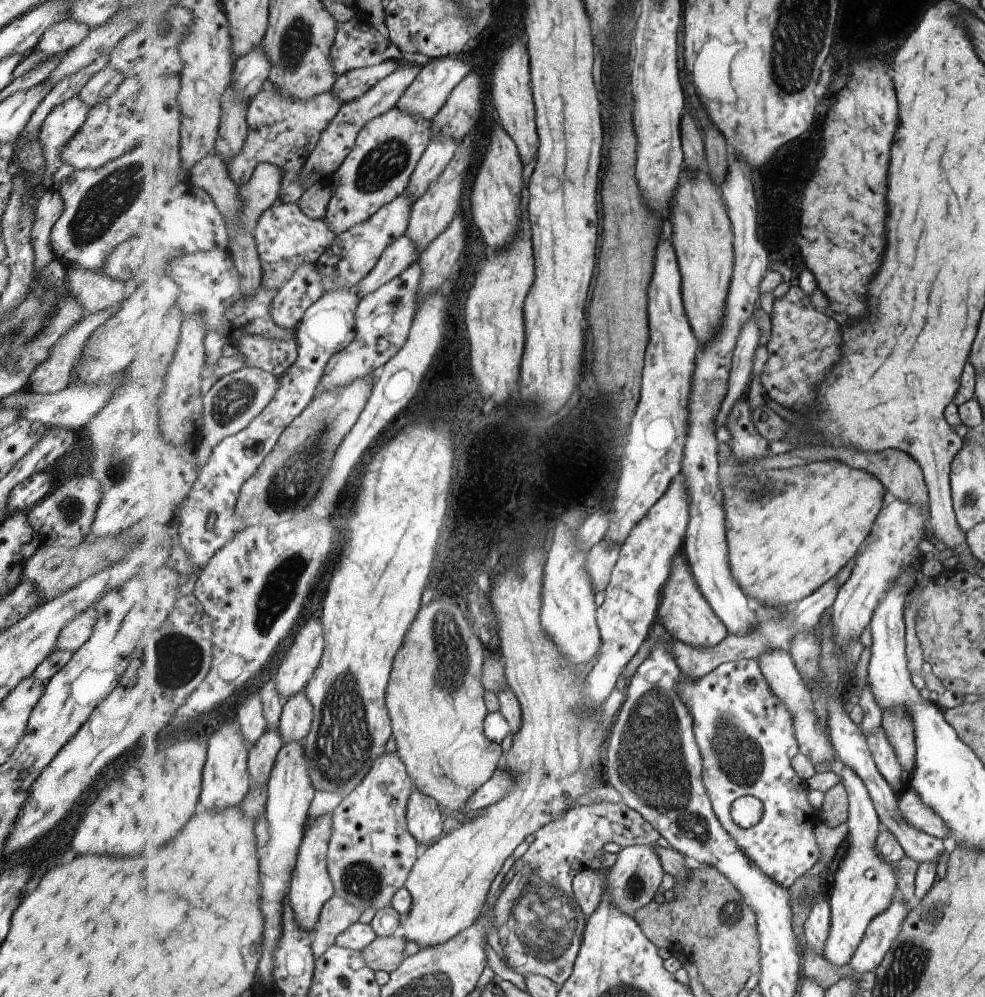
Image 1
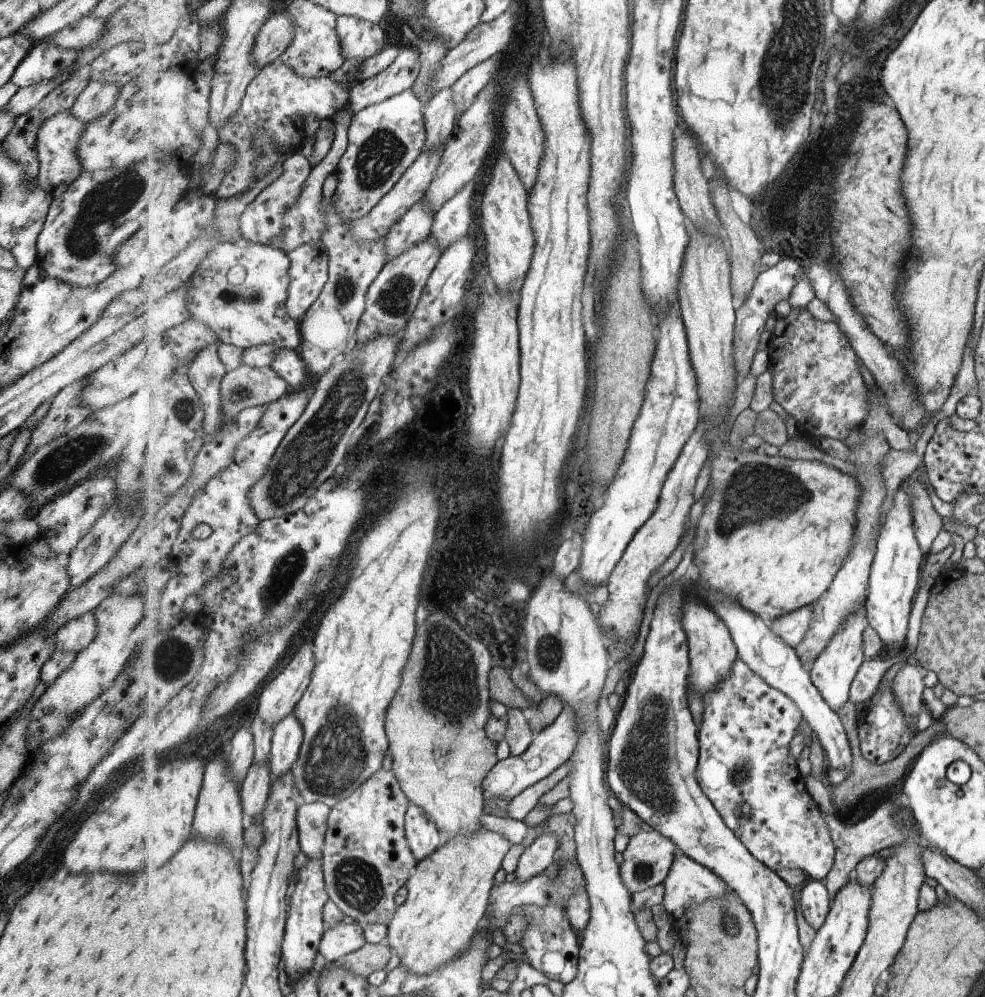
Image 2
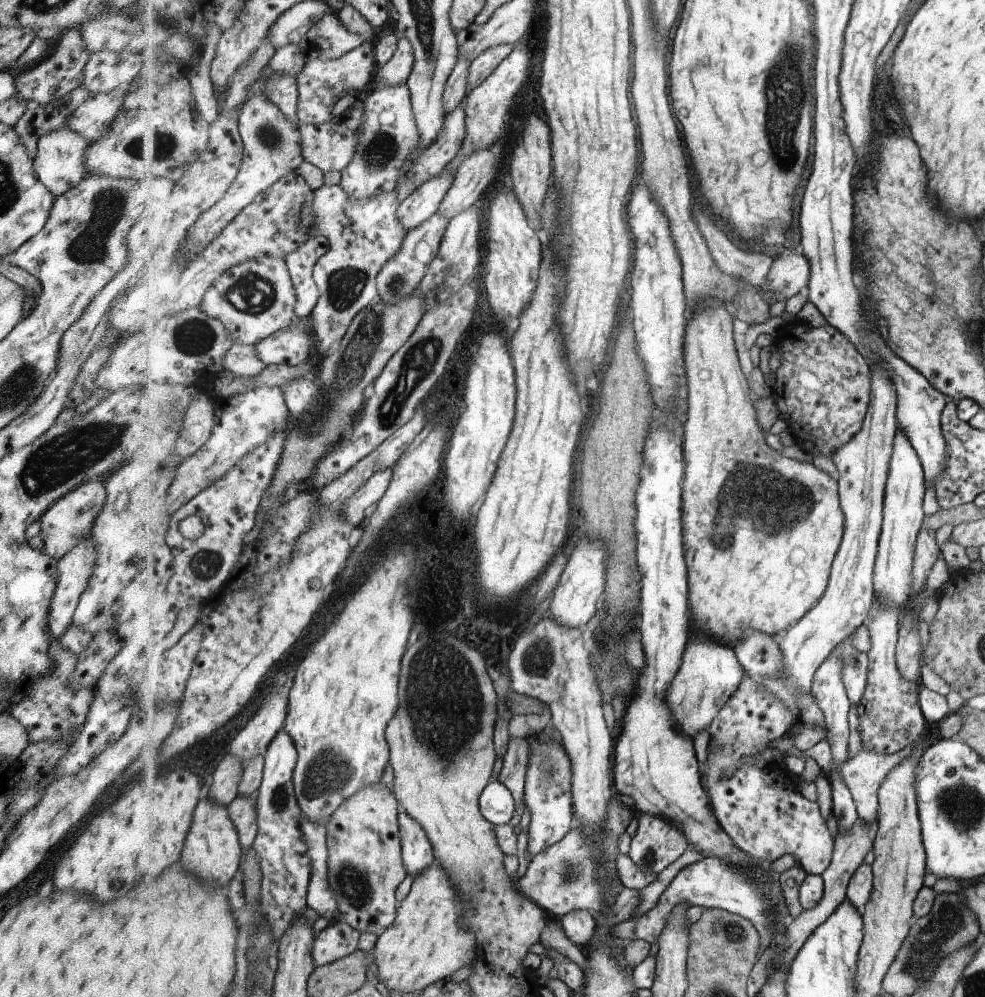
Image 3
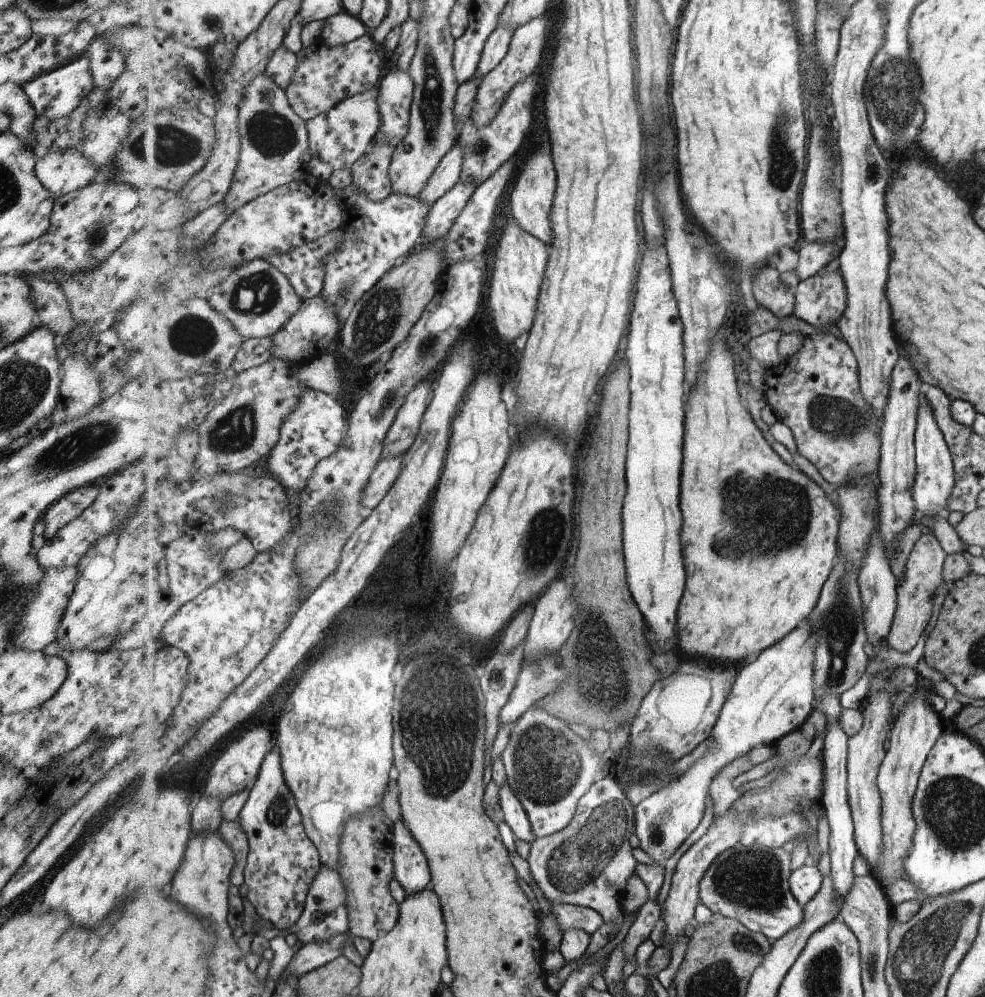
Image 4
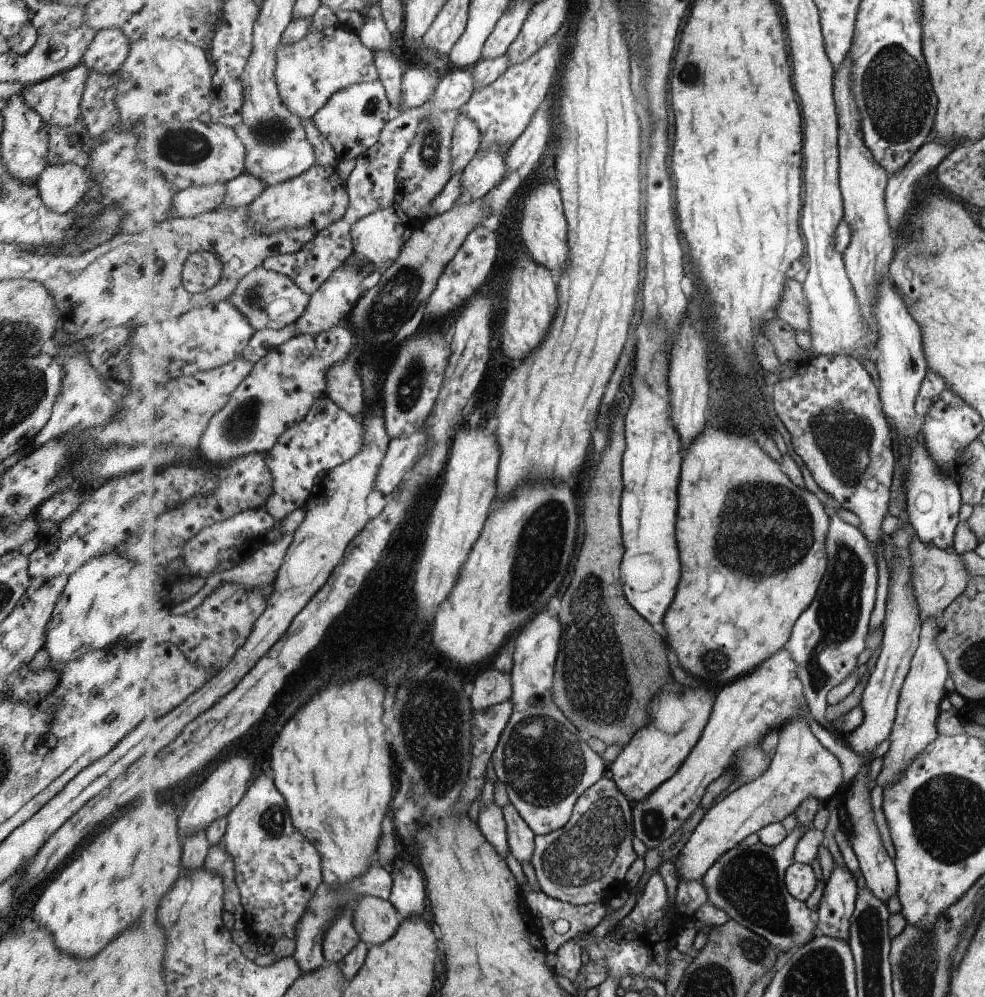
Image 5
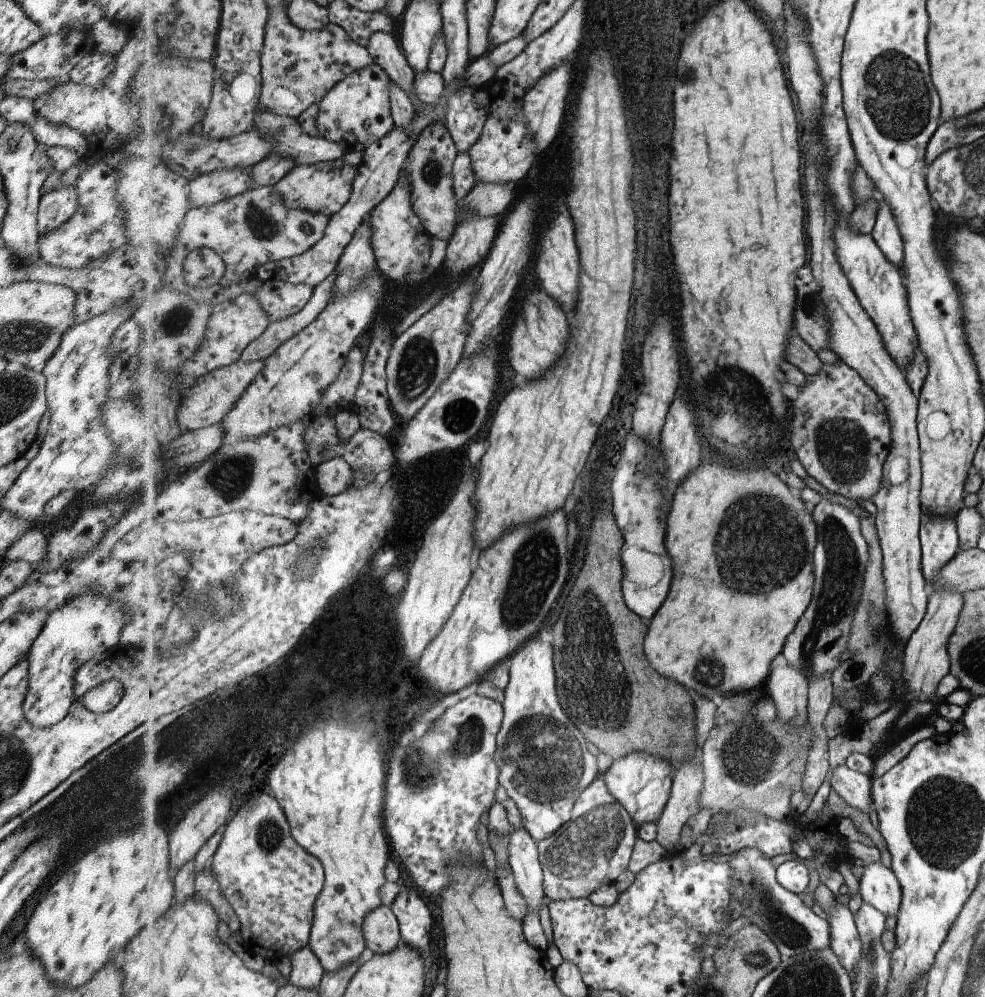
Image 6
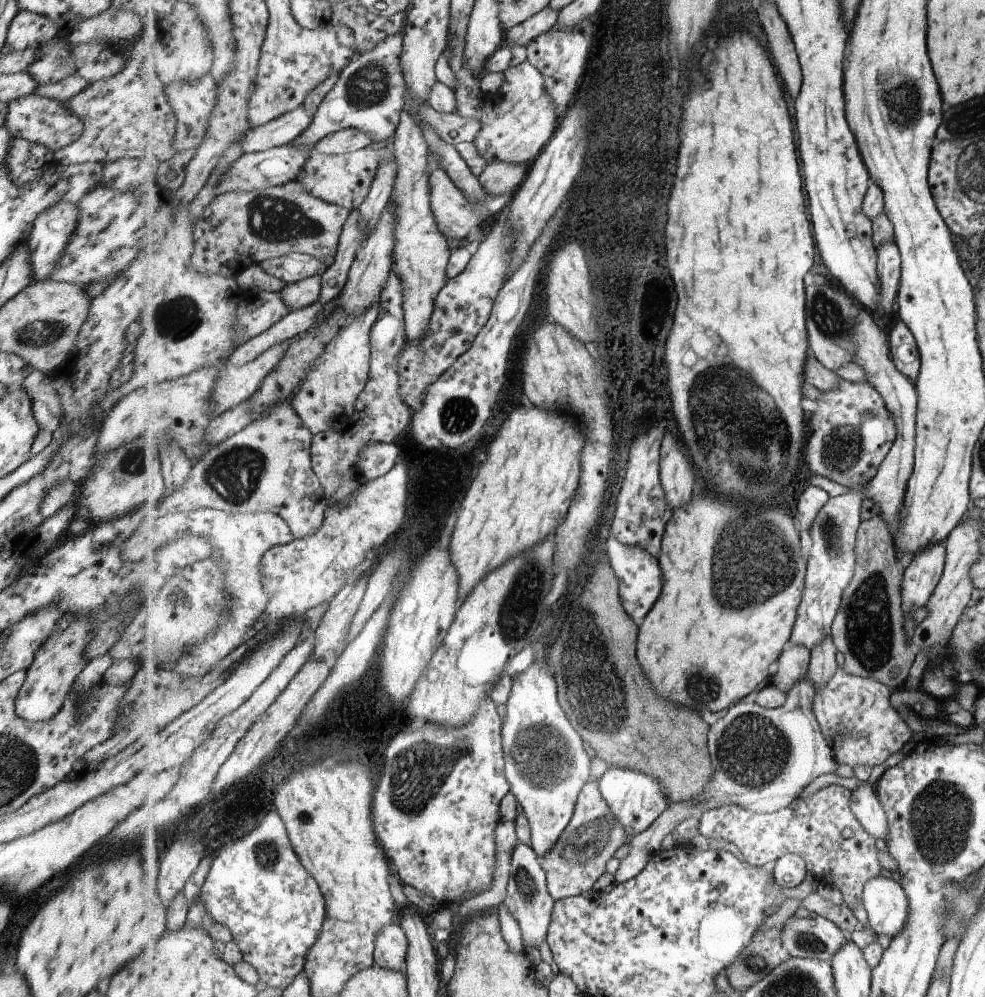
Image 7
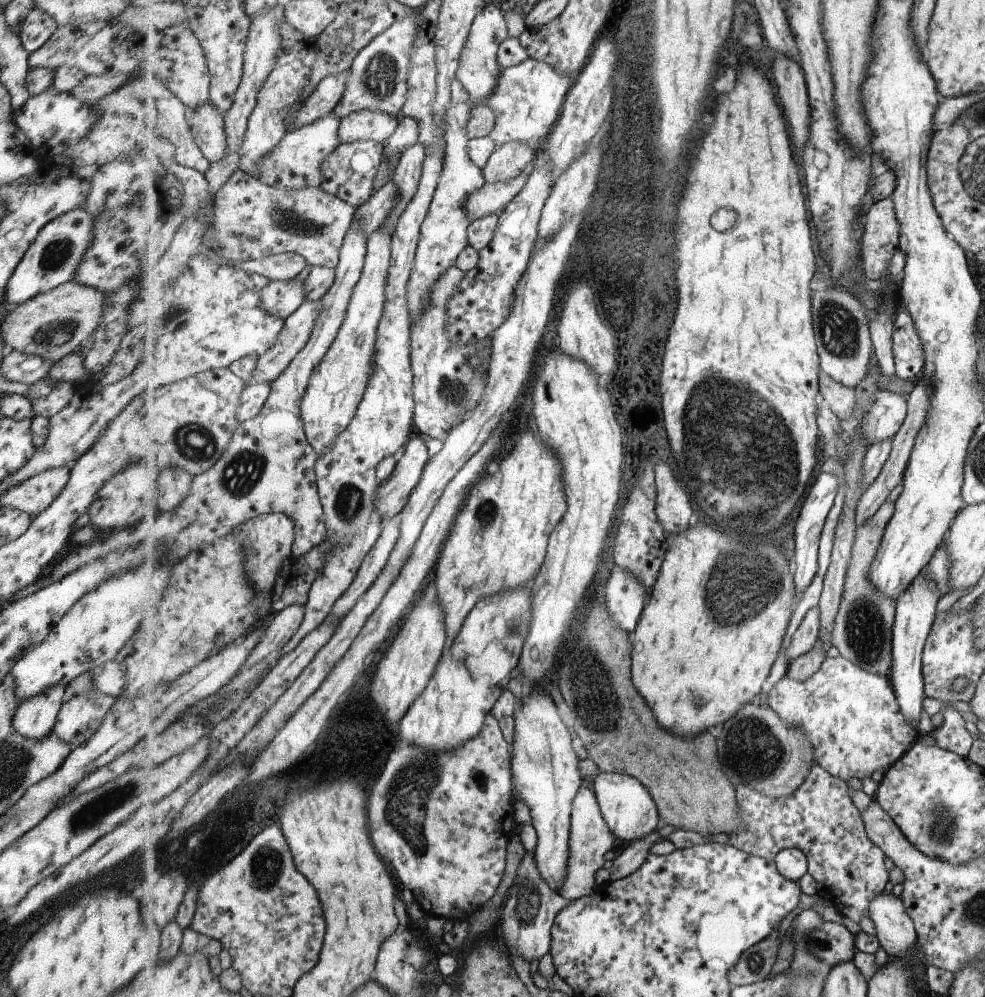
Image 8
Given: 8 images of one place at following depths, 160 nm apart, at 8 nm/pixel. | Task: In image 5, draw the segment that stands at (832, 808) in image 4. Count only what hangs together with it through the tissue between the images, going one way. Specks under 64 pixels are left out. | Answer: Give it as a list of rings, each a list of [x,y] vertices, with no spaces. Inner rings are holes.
[[[834,864],[817,909],[817,930],[827,936],[848,941],[859,894],[857,882],[846,865]]]

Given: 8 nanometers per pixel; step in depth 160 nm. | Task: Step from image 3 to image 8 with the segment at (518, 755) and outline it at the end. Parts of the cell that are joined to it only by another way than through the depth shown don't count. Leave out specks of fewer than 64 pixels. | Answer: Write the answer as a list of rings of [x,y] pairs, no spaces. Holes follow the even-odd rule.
[[[528,852],[520,862],[511,887],[507,890],[499,912],[502,942],[511,954],[519,953],[529,962],[543,958],[552,947],[552,928],[557,915],[569,904],[564,896],[554,891],[541,874],[534,853]]]

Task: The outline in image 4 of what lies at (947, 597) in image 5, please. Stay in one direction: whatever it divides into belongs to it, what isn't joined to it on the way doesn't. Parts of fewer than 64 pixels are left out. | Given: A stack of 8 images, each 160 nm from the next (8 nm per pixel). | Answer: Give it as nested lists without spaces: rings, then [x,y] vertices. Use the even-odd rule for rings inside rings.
[[[933,532],[921,535],[912,548],[904,573],[897,583],[898,612],[888,638],[889,646],[895,650],[911,652],[917,646],[917,642],[921,640],[921,636],[923,636],[923,632],[925,632],[925,628],[929,624],[929,618],[931,618],[930,612],[933,610],[932,598],[935,596],[937,588],[946,583],[943,573],[947,555]]]

